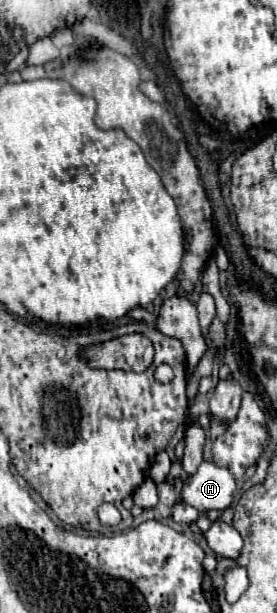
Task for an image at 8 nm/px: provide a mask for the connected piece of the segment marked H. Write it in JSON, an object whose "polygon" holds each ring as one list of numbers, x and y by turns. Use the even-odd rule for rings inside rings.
{"polygon":[[201,462,197,472,181,486,183,502,199,512,225,510,233,500,233,492,235,478,229,474,229,470,221,470,213,462]]}

